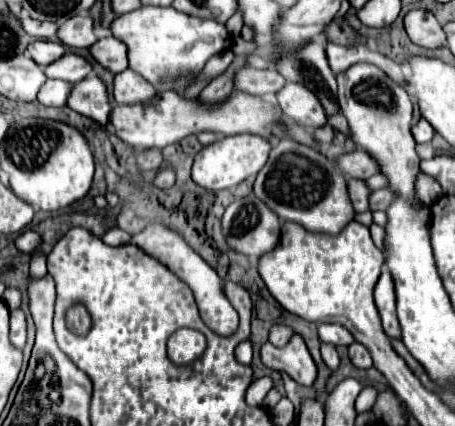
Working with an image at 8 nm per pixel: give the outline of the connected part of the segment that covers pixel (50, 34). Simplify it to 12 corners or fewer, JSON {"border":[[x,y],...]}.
{"border":[[30,16],[22,20],[26,34],[54,40],[56,22],[40,22]]}

